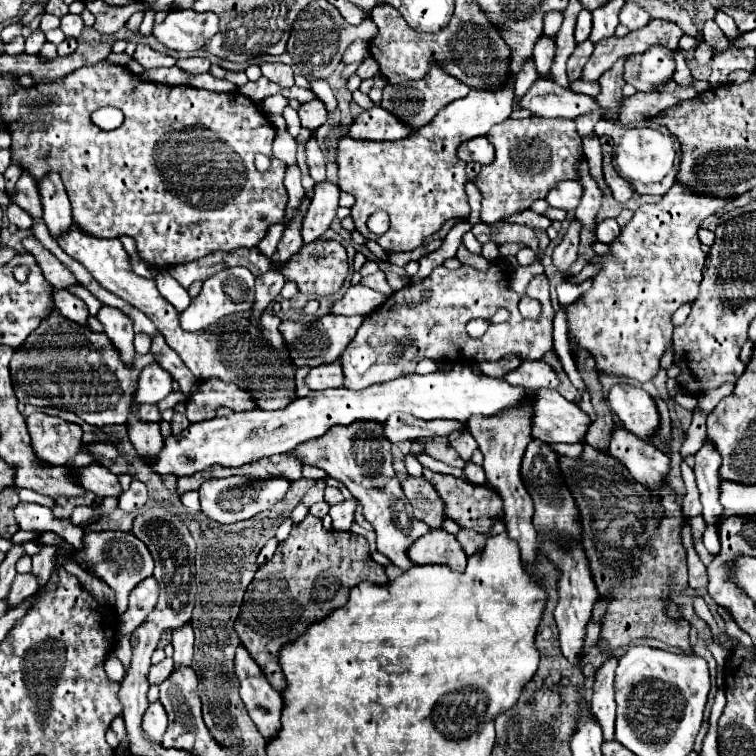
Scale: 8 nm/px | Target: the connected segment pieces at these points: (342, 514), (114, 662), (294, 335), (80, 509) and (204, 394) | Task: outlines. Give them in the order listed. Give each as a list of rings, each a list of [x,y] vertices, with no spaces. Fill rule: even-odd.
[[[350,499],[330,507],[330,517],[334,521],[332,528],[335,531],[350,531],[351,525],[354,523],[356,505],[358,505],[358,501]]]
[[[110,657],[106,661],[106,675],[112,679],[112,681],[120,681],[124,677],[124,665],[116,659],[116,657]]]
[[[324,315],[318,319],[318,323],[294,323],[294,321],[282,321],[280,331],[290,347],[290,357],[292,363],[296,367],[302,365],[322,365],[322,363],[332,363],[334,359],[338,359],[342,355],[342,351],[346,349],[346,345],[354,339],[356,329],[360,327],[360,323],[364,321],[364,317],[360,315],[352,315],[352,317],[344,317],[344,315]]]
[[[77,506],[74,508],[70,517],[70,521],[79,526],[81,523],[92,518],[94,515],[94,508],[92,506]]]
[[[216,379],[200,383],[198,391],[188,399],[186,417],[190,423],[204,421],[216,417],[216,407],[230,407],[234,411],[250,411],[256,407],[250,393],[236,387],[236,385],[224,385]]]

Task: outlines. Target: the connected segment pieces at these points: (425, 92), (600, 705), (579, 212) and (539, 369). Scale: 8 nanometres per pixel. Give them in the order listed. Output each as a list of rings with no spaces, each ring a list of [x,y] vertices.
[[[430,65],[428,75],[424,79],[418,81],[410,81],[402,91],[392,91],[392,85],[386,85],[382,91],[382,103],[380,107],[384,107],[386,111],[394,113],[398,119],[402,119],[404,123],[412,125],[412,127],[422,127],[426,123],[432,121],[432,117],[446,107],[448,103],[456,101],[458,97],[466,97],[466,93],[470,91],[468,85],[462,85],[462,81],[458,81],[456,77],[446,75],[446,71],[442,69],[442,65]]]
[[[608,657],[602,667],[596,671],[594,687],[592,687],[592,713],[596,715],[604,739],[614,739],[614,719],[616,719],[616,701],[614,701],[614,671],[618,667],[618,659]]]
[[[586,161],[580,163],[578,171],[580,171],[580,183],[584,187],[584,195],[582,195],[582,201],[580,201],[578,209],[574,211],[574,217],[576,217],[576,221],[582,221],[582,227],[586,227],[592,233],[592,237],[594,237],[594,229],[598,225],[596,215],[598,215],[600,205],[602,205],[602,191],[596,185],[596,181],[590,179]]]
[[[522,361],[516,369],[506,371],[502,379],[530,393],[534,393],[534,389],[558,389],[560,385],[558,373],[546,361]]]

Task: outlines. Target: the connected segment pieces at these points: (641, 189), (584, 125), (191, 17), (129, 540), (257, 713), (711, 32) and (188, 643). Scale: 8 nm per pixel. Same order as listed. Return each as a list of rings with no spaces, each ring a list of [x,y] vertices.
[[[672,165],[670,173],[668,173],[668,175],[666,175],[662,181],[658,181],[658,183],[648,183],[648,185],[644,185],[644,183],[630,181],[630,185],[634,185],[636,193],[648,193],[648,195],[664,195],[664,193],[666,193],[666,191],[672,187],[674,179],[676,179],[676,173],[674,173],[674,165]]]
[[[592,113],[592,115],[584,115],[584,117],[580,117],[580,119],[574,119],[574,123],[576,123],[576,127],[578,127],[578,135],[580,137],[588,137],[588,135],[592,135],[594,133],[594,125],[596,125],[596,121],[600,119],[600,115],[596,113]]]
[[[172,9],[168,11],[168,17],[164,23],[154,25],[156,39],[174,51],[198,51],[210,37],[218,33],[218,15],[216,13],[194,13],[194,9]]]
[[[90,531],[90,533],[84,533],[82,545],[84,547],[80,551],[72,547],[70,557],[74,561],[80,561],[90,573],[94,573],[98,579],[106,581],[112,587],[112,591],[116,593],[116,609],[118,613],[124,613],[128,607],[130,591],[140,581],[150,577],[154,571],[154,559],[150,557],[148,547],[132,533],[124,533],[124,531],[98,531],[98,533]]]
[[[238,645],[234,671],[240,681],[240,697],[246,705],[248,715],[260,729],[262,737],[268,741],[280,727],[280,711],[282,711],[282,697],[280,693],[266,681],[266,675],[254,663],[250,653],[244,645]]]
[[[706,21],[702,35],[704,35],[704,41],[714,47],[716,53],[718,53],[718,51],[724,51],[726,47],[730,47],[730,41],[726,39],[726,35],[718,29],[718,25],[716,25],[714,21]]]
[[[190,623],[172,631],[172,645],[174,645],[174,665],[192,665],[194,633]]]

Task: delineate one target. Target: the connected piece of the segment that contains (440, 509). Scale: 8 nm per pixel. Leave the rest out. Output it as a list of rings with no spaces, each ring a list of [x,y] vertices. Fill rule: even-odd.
[[[408,477],[402,481],[404,495],[412,503],[414,517],[424,521],[430,529],[442,529],[444,525],[444,501],[438,497],[438,493],[432,489],[432,485],[422,477],[414,479]]]

